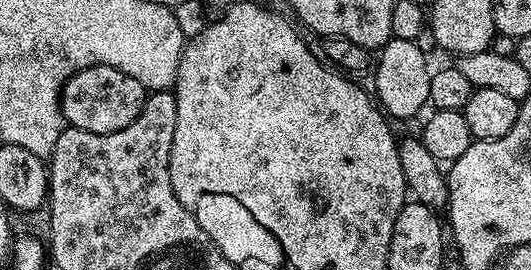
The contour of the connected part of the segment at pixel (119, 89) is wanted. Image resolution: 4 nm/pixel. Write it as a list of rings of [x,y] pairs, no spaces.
[[[85,66],[75,70],[62,85],[60,107],[62,117],[67,123],[81,130],[107,134],[116,132],[132,122],[142,111],[148,91],[132,76],[111,66]]]

